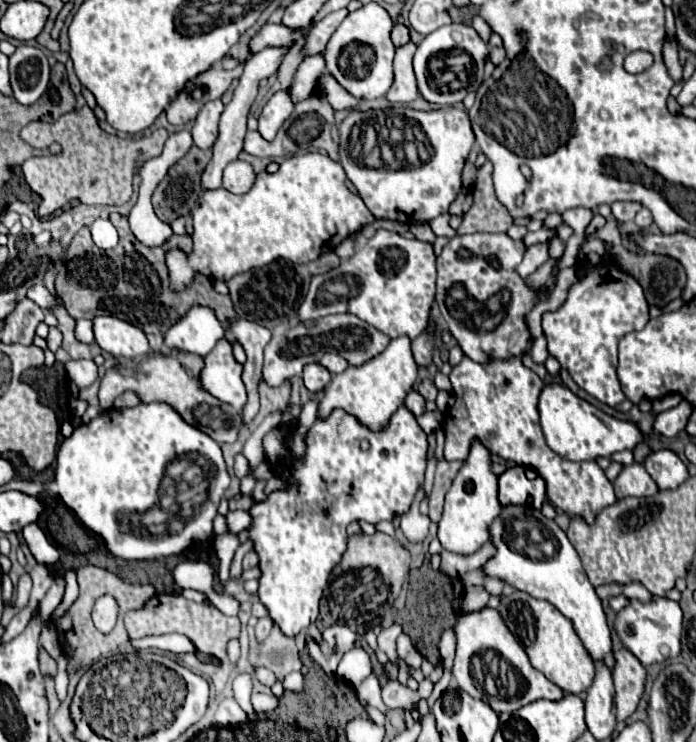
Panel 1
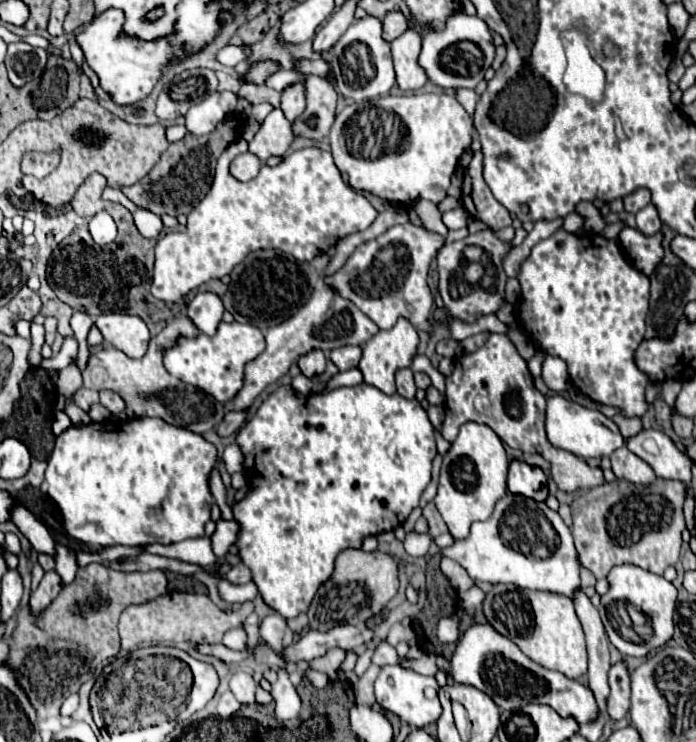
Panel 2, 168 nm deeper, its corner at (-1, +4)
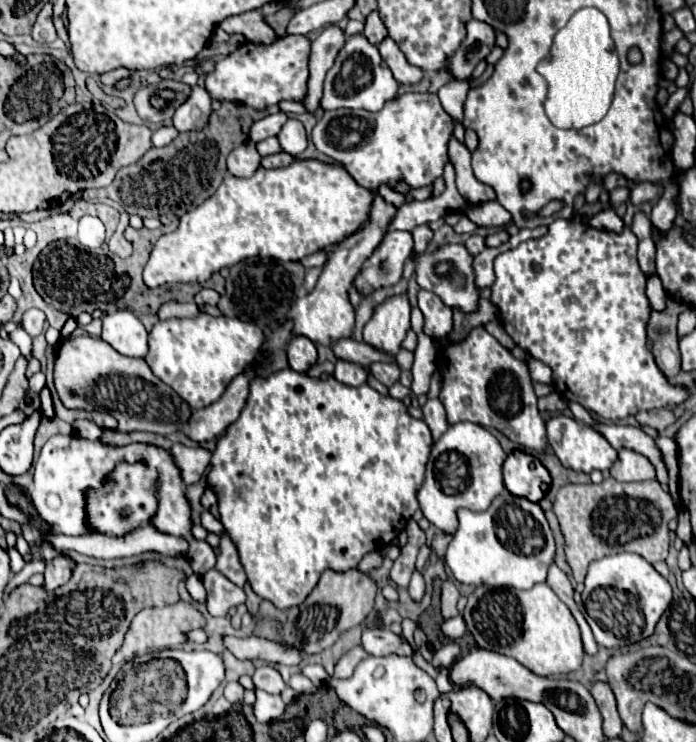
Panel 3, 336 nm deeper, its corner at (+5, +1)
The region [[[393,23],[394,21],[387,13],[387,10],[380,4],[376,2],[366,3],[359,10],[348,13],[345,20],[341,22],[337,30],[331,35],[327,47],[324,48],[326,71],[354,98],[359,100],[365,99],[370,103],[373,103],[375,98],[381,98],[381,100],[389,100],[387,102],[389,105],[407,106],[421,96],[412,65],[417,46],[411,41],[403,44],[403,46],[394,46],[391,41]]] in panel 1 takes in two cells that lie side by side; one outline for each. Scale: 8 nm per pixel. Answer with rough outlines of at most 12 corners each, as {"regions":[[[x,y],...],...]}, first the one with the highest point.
{"regions":[[[376,2],[348,13],[324,48],[354,98],[394,82],[393,19]],[[417,46],[396,47],[389,105],[407,106],[420,95],[412,60]]]}

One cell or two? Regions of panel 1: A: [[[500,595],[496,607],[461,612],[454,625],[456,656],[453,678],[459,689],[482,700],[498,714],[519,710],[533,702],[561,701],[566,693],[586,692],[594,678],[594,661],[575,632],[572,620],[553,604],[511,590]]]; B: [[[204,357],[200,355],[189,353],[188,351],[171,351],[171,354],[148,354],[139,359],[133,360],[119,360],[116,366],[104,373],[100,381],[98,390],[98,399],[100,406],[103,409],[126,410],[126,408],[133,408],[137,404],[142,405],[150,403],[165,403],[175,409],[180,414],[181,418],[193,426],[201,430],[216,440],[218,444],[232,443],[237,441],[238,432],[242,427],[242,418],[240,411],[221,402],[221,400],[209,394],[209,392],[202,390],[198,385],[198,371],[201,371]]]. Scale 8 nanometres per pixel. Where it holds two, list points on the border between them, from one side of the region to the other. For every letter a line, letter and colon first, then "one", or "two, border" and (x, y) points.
A: two, border (496, 607), (501, 620), (525, 652), (528, 661), (548, 679), (556, 683), (565, 693)
B: two, border (140, 402), (137, 396), (128, 390), (112, 403), (112, 408)

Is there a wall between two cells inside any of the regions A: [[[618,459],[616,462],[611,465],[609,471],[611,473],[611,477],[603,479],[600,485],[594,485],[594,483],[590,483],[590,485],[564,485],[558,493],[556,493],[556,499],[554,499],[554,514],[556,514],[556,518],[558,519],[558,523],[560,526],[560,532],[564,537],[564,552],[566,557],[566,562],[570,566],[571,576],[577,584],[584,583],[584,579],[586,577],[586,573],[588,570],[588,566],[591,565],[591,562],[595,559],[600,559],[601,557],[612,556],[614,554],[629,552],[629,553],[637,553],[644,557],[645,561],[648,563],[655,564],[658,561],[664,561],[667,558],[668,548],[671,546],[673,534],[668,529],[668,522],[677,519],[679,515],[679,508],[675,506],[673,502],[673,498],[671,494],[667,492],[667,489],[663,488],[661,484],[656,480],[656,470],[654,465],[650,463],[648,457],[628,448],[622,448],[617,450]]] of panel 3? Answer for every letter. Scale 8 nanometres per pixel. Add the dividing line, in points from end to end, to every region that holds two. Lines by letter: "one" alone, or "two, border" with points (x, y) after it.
A: two, border (611, 477), (621, 481), (639, 481), (655, 478)

